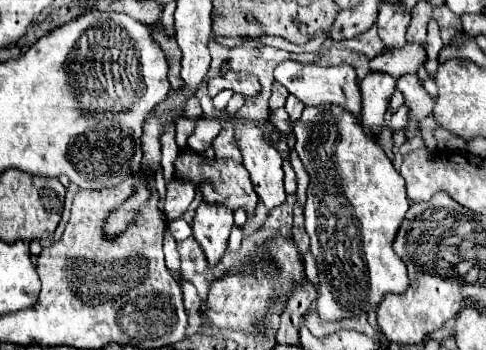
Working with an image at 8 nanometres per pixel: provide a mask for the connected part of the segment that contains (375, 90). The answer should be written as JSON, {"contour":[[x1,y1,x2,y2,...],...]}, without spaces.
{"contour":[[371,72,367,74,361,84,361,126,365,128,365,132,377,136,383,128,385,122,385,112,389,108,389,100,391,94,395,90,395,78,389,74,381,74,381,72]]}

